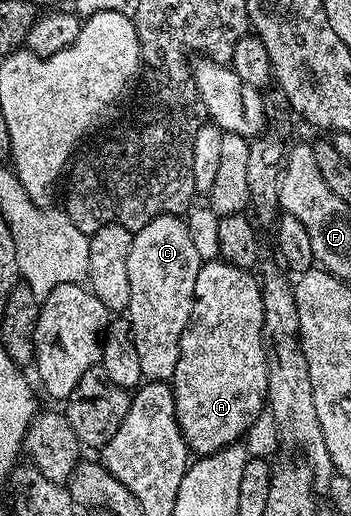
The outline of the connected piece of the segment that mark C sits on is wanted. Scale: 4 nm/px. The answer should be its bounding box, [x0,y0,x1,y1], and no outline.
[127,213,202,382]

